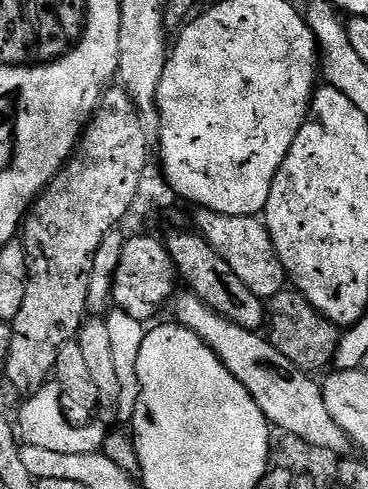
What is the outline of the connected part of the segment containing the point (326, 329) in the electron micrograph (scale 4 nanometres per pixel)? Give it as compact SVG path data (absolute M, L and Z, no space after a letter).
M286 290L268 300L268 328L267 339L273 343L275 350L279 350L283 358L291 358L291 362L295 362L295 366L299 366L304 372L317 374L320 368L328 369L333 364L339 329L324 314L313 308L302 292Z

